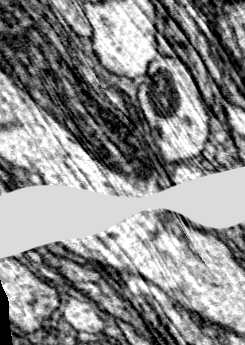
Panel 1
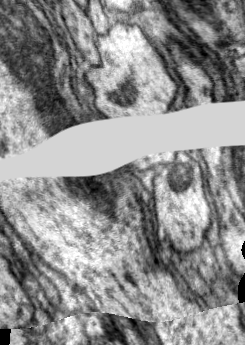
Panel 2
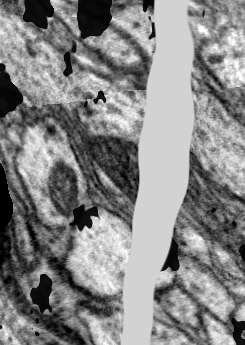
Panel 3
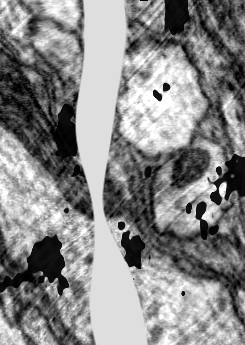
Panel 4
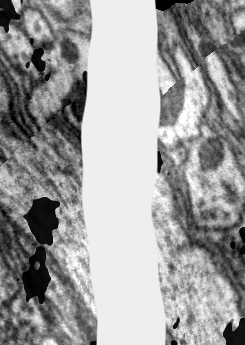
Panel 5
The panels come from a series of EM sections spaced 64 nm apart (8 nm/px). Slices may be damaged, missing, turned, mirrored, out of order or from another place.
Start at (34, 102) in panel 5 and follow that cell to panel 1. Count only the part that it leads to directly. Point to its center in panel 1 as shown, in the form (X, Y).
(124, 37)

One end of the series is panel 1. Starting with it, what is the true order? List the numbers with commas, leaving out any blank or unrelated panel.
1, 3, 4, 2, 5

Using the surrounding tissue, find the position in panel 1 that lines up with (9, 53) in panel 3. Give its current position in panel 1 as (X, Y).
(206, 293)

